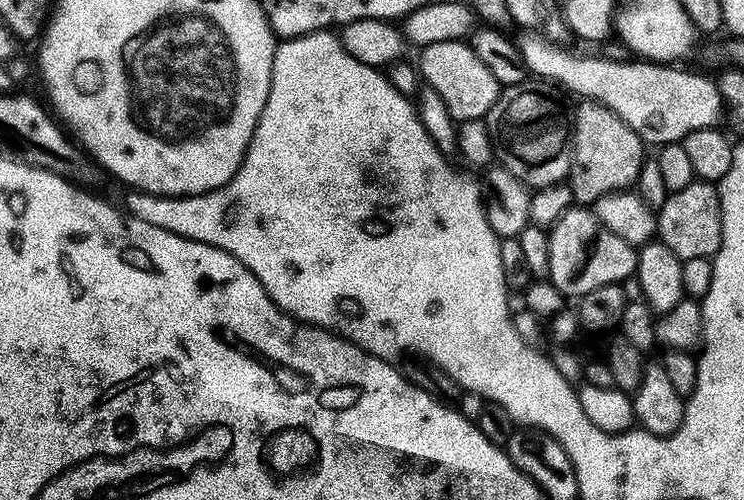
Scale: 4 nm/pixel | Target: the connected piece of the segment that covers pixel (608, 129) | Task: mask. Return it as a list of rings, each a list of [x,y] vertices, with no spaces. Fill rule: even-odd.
[[[586,99],[577,104],[580,105],[576,108],[576,116],[574,112],[570,120],[572,169],[567,174],[566,183],[577,205],[592,206],[598,198],[631,189],[639,181],[646,159],[646,145],[640,135],[605,104]]]

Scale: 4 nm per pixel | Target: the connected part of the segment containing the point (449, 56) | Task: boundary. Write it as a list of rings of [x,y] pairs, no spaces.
[[[464,40],[434,42],[421,47],[418,54],[418,69],[423,83],[435,90],[442,102],[446,102],[446,110],[450,110],[453,120],[484,120],[487,117],[500,97],[502,85],[495,80],[486,63],[478,58],[472,46]]]

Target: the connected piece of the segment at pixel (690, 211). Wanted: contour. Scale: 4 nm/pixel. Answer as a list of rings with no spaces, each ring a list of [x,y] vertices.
[[[697,178],[690,186],[671,193],[668,199],[659,205],[656,236],[659,243],[666,245],[681,262],[692,258],[715,257],[722,242],[719,187],[715,183]]]

